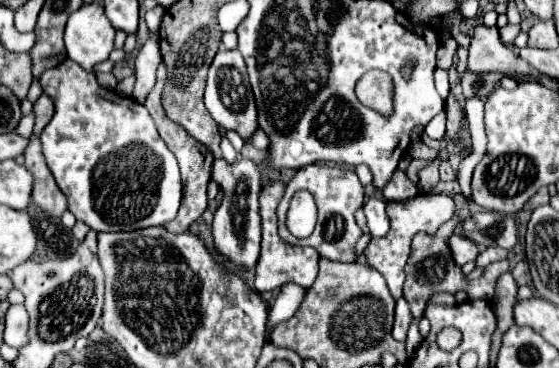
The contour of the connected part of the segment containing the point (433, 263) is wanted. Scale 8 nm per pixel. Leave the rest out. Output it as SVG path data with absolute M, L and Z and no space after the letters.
M453 217L451 221L447 221L445 225L439 227L435 237L429 237L425 233L417 233L413 237L411 243L411 257L405 265L405 285L403 285L403 297L409 301L411 305L411 313L413 317L421 317L423 309L427 305L429 295L437 293L437 291L449 291L449 293L457 293L457 291L465 291L471 299L491 299L493 297L493 287L499 275L503 275L505 271L509 271L509 261L503 259L501 263L493 265L493 275L483 275L477 281L467 281L465 275L461 273L461 269L451 261L451 253L449 253L449 245L447 245L447 237L455 231L455 225L459 225L459 217Z

